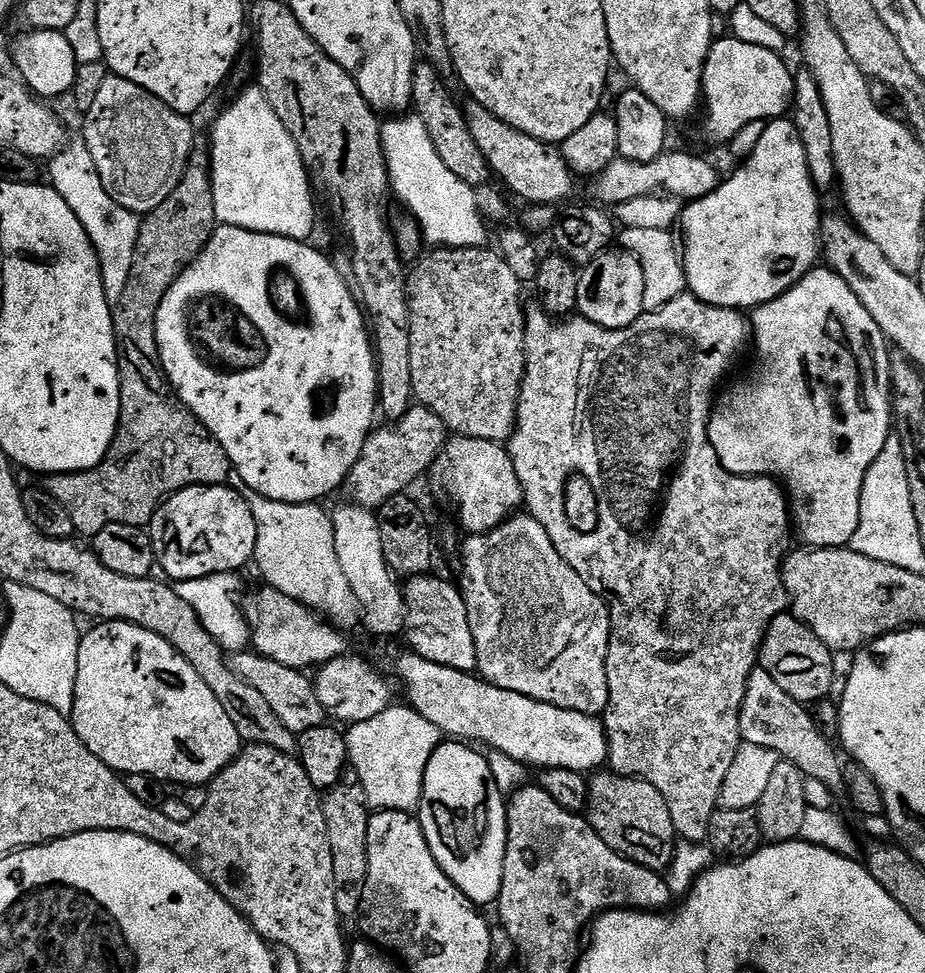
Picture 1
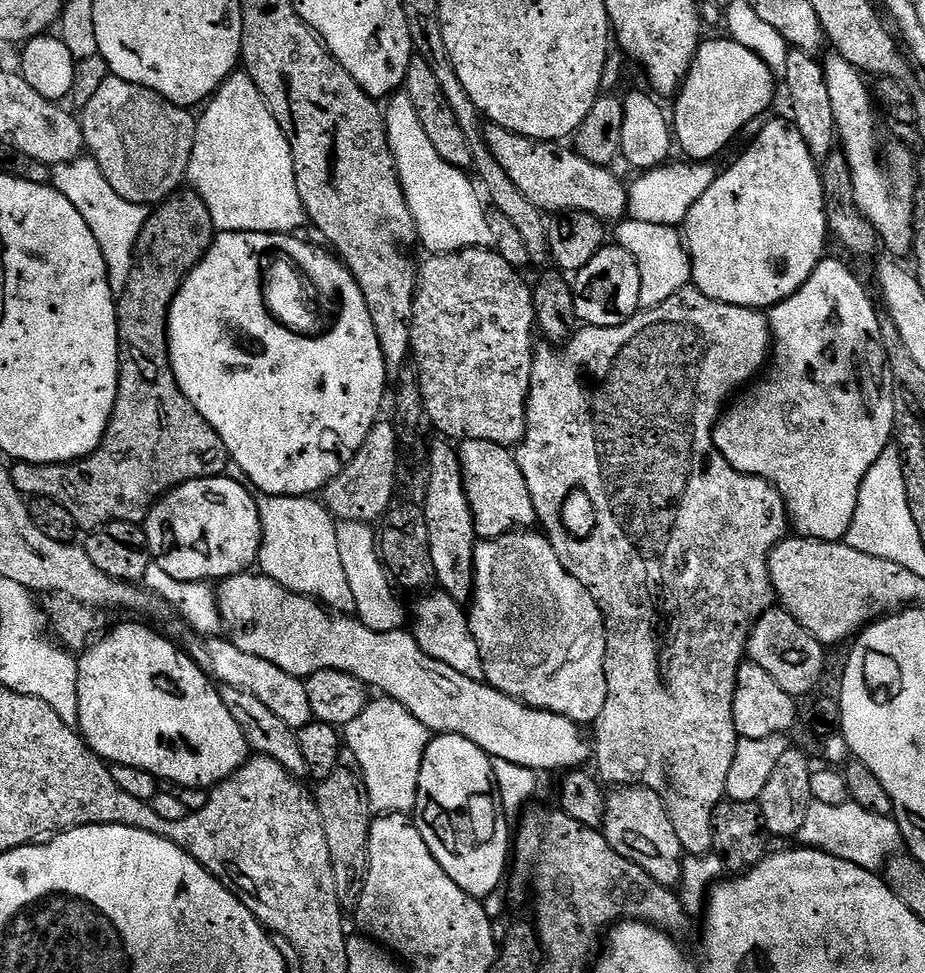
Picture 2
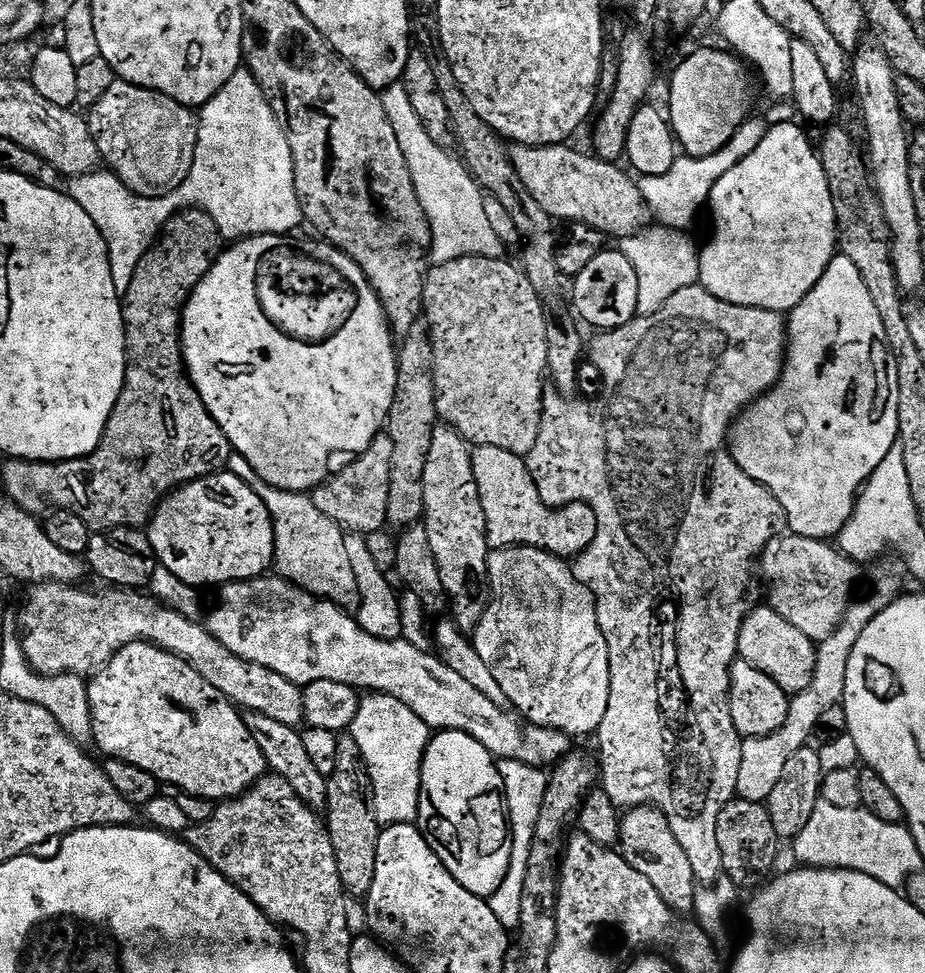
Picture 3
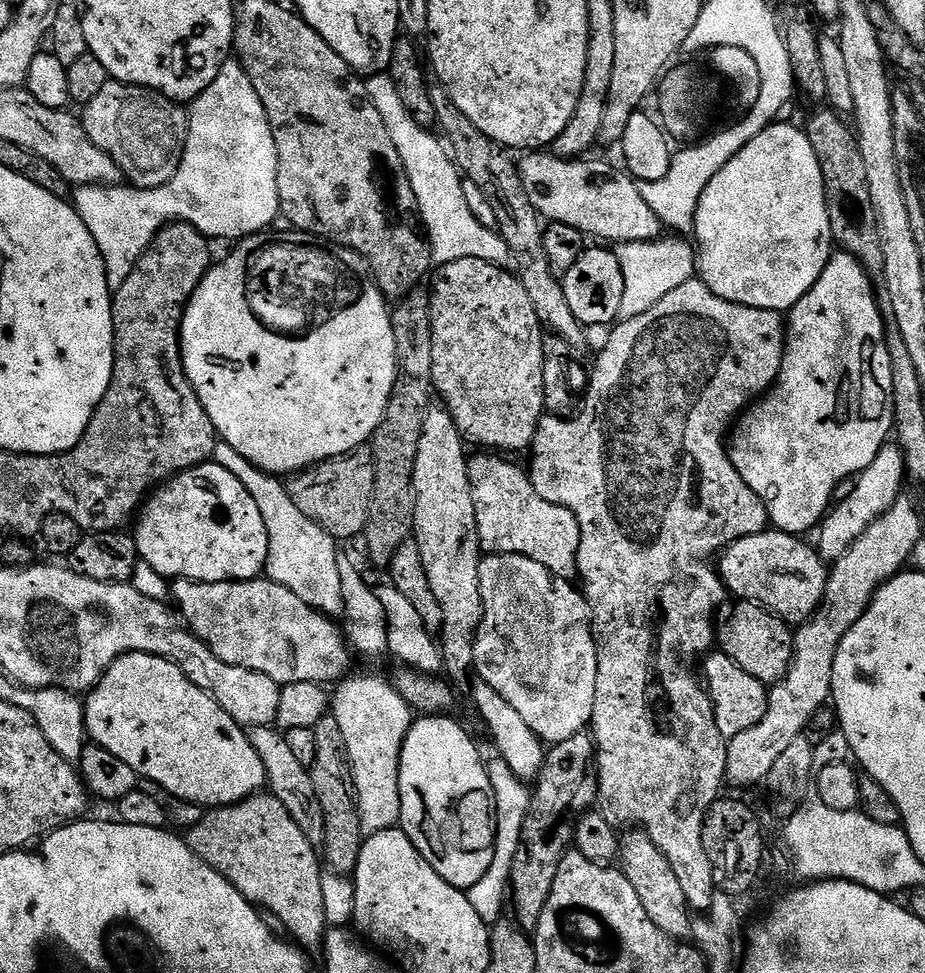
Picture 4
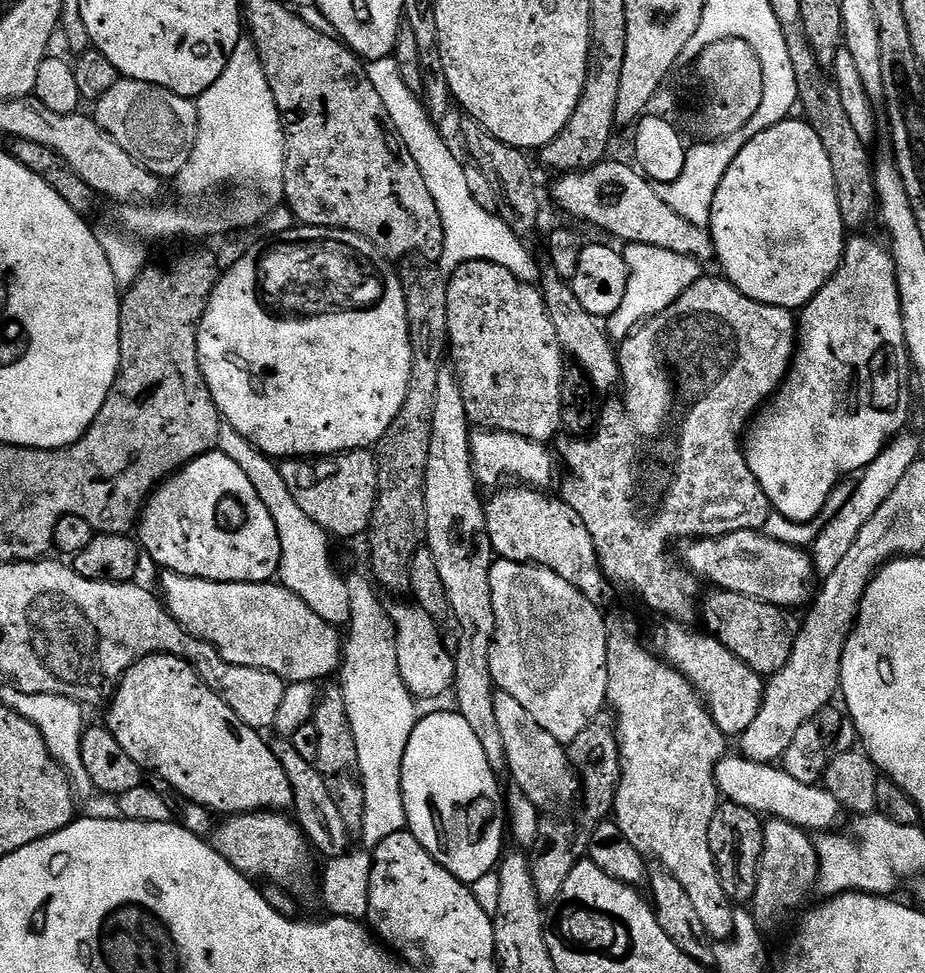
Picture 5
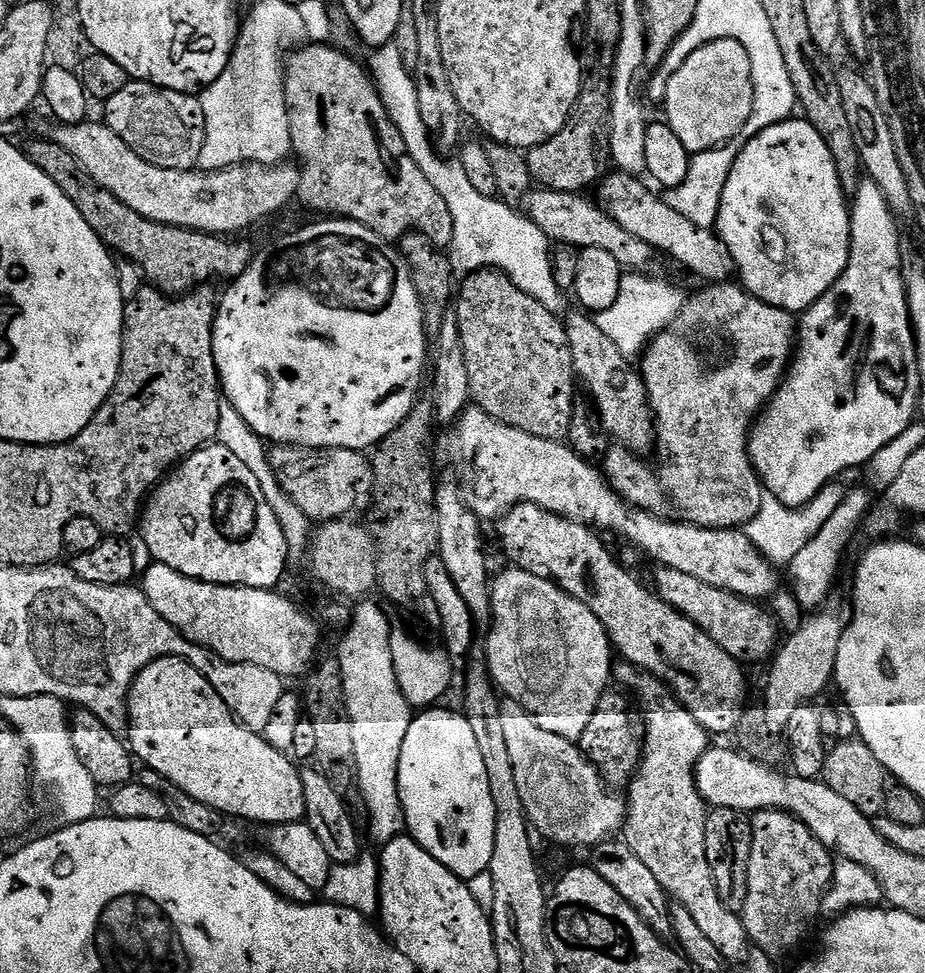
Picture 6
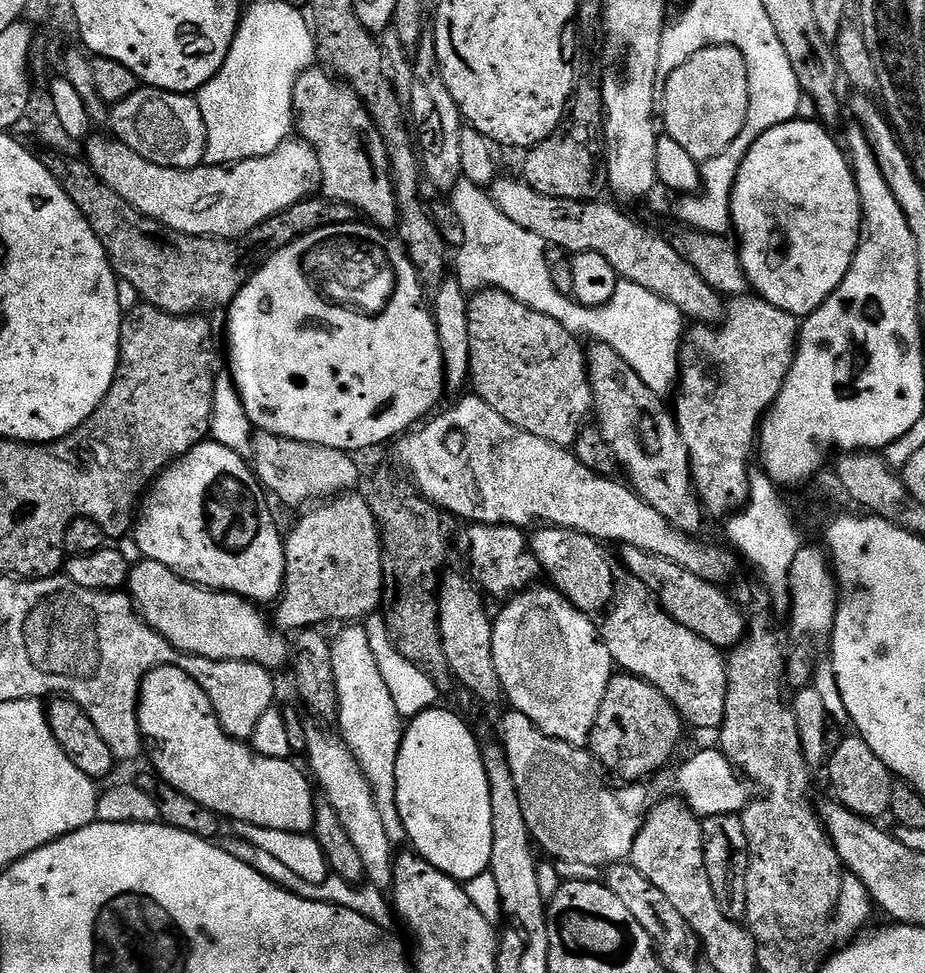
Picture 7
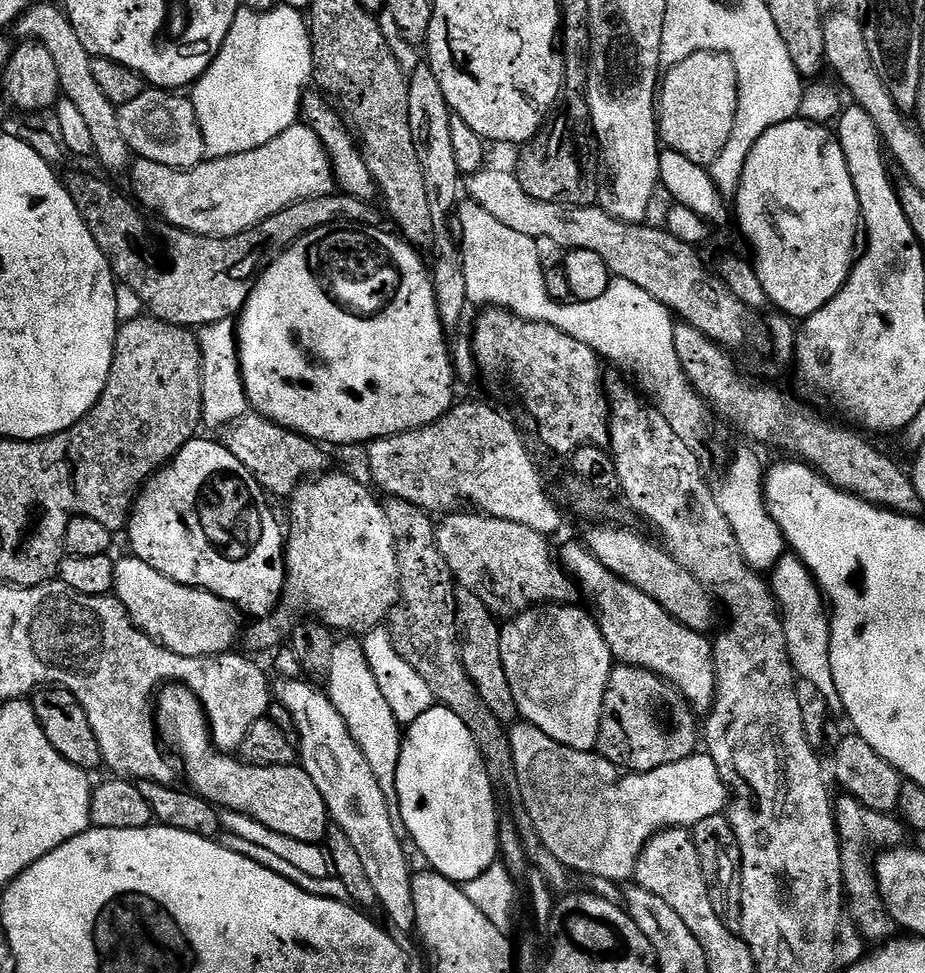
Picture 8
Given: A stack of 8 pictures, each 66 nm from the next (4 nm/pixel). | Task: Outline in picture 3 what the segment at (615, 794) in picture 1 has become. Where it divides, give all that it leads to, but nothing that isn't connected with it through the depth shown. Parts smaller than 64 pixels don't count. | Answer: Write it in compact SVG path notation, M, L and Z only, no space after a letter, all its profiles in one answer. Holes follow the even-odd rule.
M651 806L627 809L620 817L618 851L621 856L626 858L626 862L630 862L630 866L634 866L634 870L638 870L638 874L643 874L649 880L650 884L654 886L654 890L658 891L663 901L675 912L688 914L693 911L696 877L690 866L690 860L686 858L682 846L678 846L678 840L674 838L674 834L670 830L668 819L661 812Z

